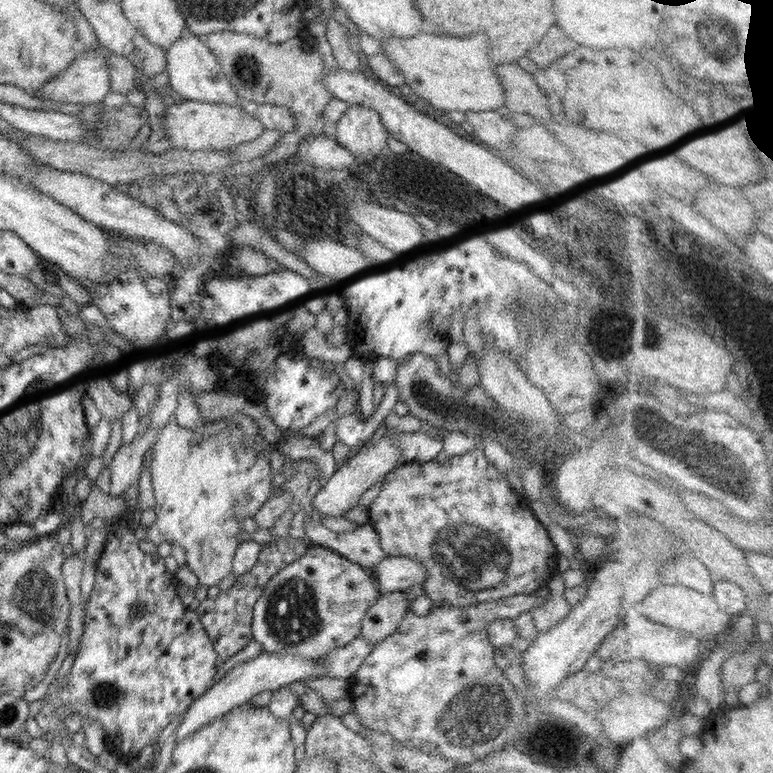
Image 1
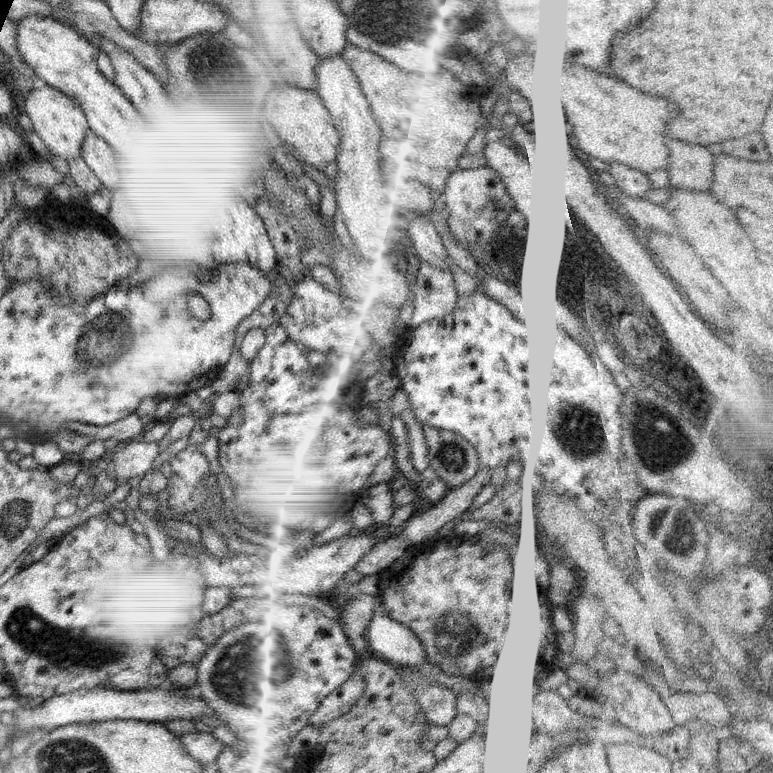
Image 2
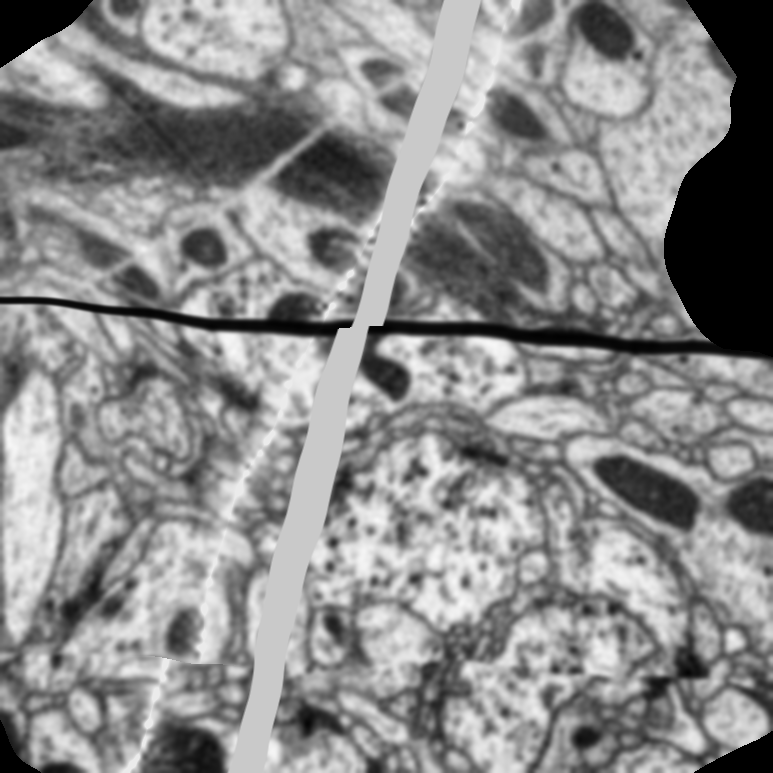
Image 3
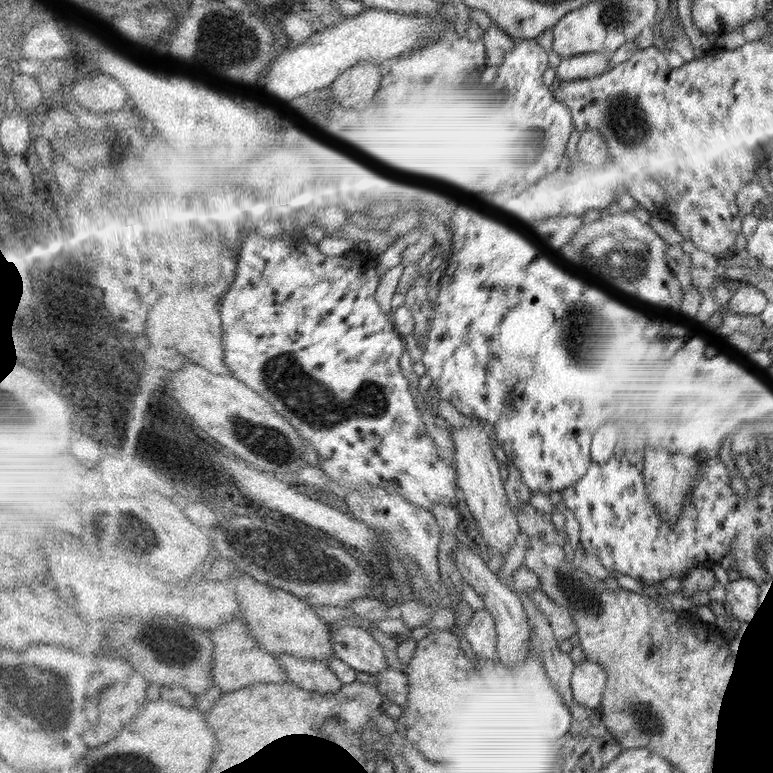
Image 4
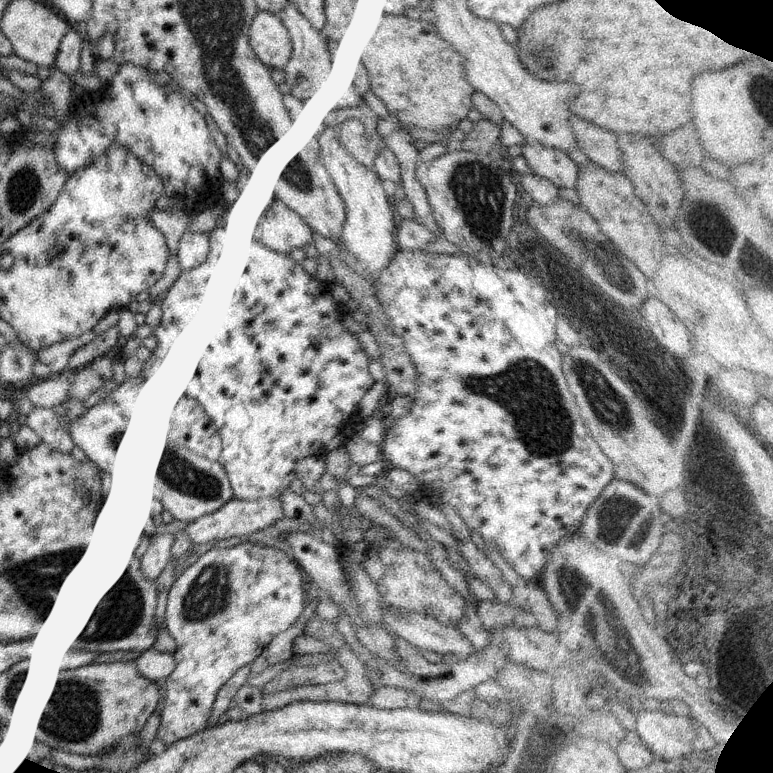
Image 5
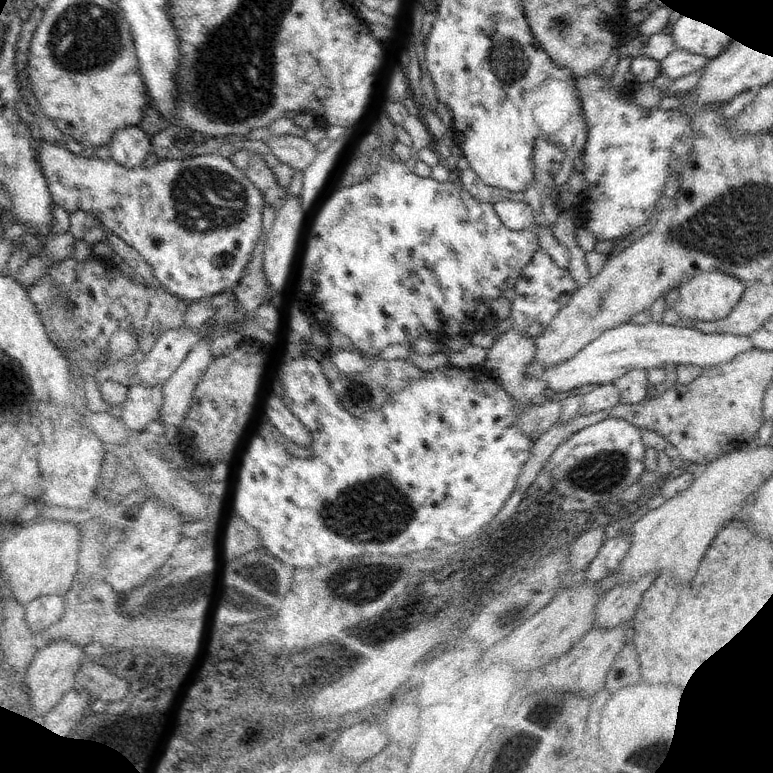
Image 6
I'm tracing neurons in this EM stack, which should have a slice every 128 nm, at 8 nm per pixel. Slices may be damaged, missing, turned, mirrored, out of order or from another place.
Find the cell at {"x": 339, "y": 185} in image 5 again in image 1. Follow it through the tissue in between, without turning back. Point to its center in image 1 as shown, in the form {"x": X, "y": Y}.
{"x": 194, "y": 72}

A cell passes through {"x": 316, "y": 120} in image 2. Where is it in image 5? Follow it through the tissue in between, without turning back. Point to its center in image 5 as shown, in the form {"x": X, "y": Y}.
{"x": 271, "y": 42}

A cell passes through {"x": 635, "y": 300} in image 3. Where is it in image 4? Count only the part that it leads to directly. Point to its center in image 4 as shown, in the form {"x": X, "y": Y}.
{"x": 353, "y": 644}

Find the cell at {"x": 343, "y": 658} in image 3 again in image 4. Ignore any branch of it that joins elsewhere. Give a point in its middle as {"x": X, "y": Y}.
{"x": 554, "y": 233}

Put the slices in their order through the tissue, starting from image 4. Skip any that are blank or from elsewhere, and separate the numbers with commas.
4, 3, 5, 6, 2, 1

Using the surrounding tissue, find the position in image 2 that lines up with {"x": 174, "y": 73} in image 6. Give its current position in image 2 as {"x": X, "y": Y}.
{"x": 99, "y": 700}

